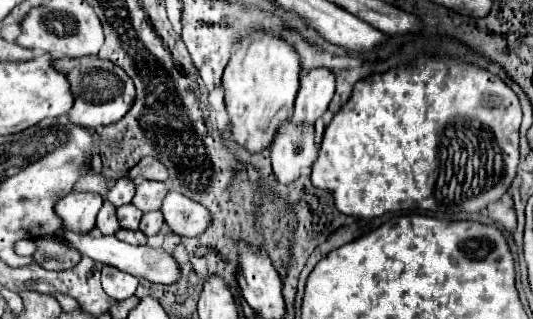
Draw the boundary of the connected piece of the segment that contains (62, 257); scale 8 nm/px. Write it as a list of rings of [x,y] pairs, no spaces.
[[[57,236],[35,238],[35,244],[37,250],[33,254],[33,260],[47,270],[67,270],[81,260],[81,256],[67,248],[67,244],[63,244],[63,240],[59,240]]]

